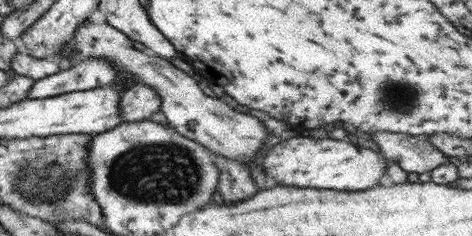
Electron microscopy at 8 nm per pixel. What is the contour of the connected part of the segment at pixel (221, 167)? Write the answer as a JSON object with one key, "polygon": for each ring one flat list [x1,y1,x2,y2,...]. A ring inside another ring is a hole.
{"polygon":[[212,155,211,159,219,171,216,191,224,204,235,204,255,194,257,186,251,180,249,168,245,164,219,155]]}

